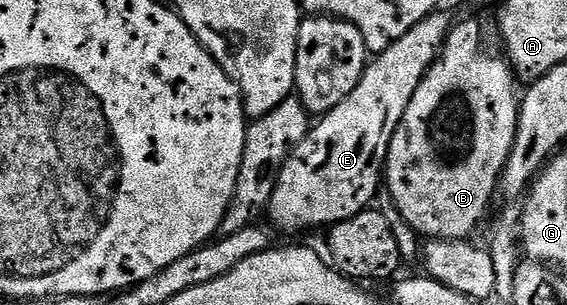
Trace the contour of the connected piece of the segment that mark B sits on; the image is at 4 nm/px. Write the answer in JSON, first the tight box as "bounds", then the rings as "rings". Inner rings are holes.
{"bounds":[386,21,520,241],"rings":[[[464,21],[453,24],[452,31],[444,40],[444,48],[441,49],[436,62],[428,69],[424,76],[424,81],[414,91],[414,99],[406,107],[406,115],[398,123],[398,131],[394,131],[392,142],[388,148],[388,163],[386,166],[386,190],[393,197],[398,211],[402,213],[402,218],[406,219],[414,232],[421,238],[433,241],[462,241],[471,238],[471,233],[484,221],[484,216],[488,213],[488,208],[492,205],[492,196],[495,198],[498,193],[500,176],[508,162],[508,156],[512,150],[512,144],[516,138],[516,120],[520,117],[518,108],[518,93],[516,97],[515,85],[518,85],[514,70],[507,60],[499,52],[492,53],[488,46],[488,41],[484,38],[484,29],[476,21]]]}

